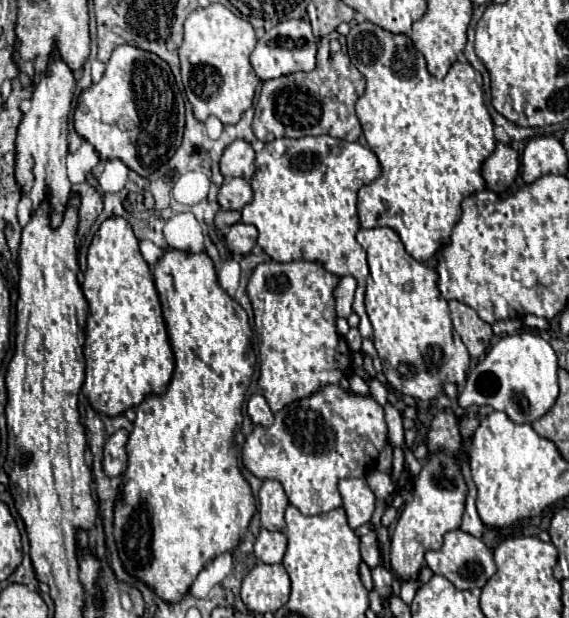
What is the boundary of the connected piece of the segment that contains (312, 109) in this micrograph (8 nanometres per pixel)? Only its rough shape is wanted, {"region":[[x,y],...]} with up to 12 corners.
{"region":[[343,37],[321,39],[315,71],[263,83],[259,141],[363,135],[365,77]]}

